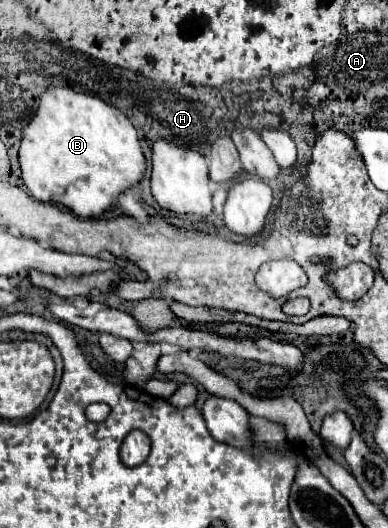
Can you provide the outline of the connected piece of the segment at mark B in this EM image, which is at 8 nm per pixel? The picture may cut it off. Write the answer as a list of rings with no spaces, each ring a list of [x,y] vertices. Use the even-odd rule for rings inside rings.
[[[50,89],[42,95],[38,113],[22,135],[20,165],[32,197],[64,205],[84,219],[98,219],[116,209],[118,195],[140,185],[146,173],[146,157],[126,115],[98,97],[72,89]]]

